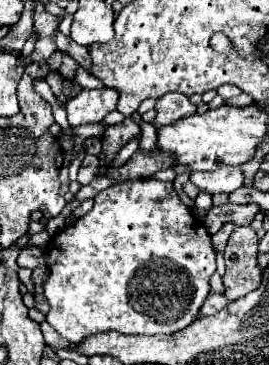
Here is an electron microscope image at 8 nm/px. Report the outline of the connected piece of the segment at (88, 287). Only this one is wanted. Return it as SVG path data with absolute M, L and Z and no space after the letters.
M137 179L117 183L95 195L93 209L61 229L47 251L47 279L43 295L51 309L47 323L67 341L117 331L121 335L177 333L193 323L209 295L209 277L215 273L215 251L205 225L193 217L177 197L173 183Z

